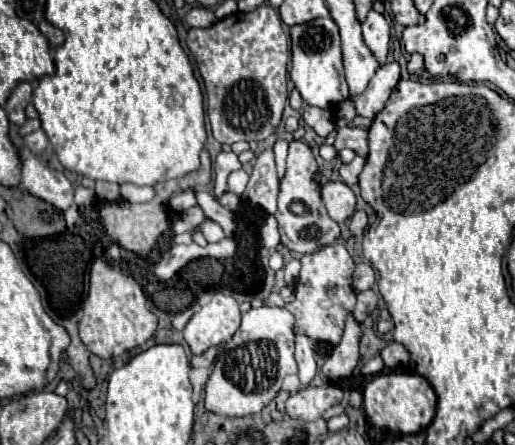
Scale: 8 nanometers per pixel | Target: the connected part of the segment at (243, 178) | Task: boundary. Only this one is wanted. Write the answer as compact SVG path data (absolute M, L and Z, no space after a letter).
M240 169L228 177L227 187L228 191L234 192L241 196L247 186L249 175Z

